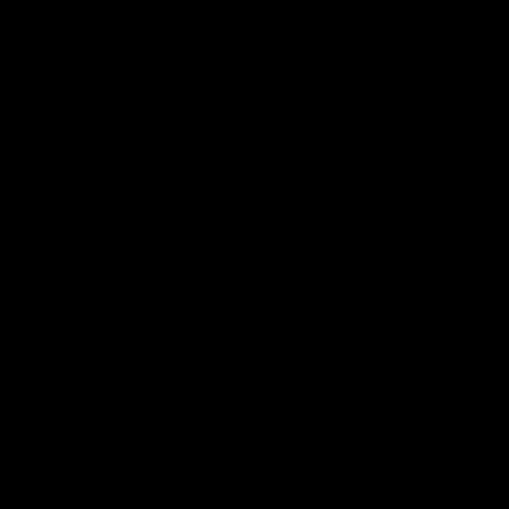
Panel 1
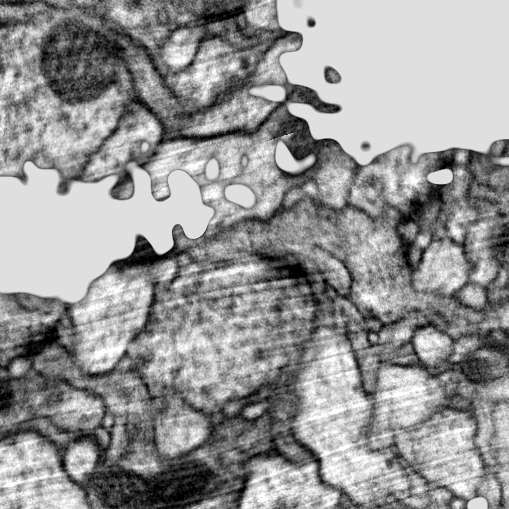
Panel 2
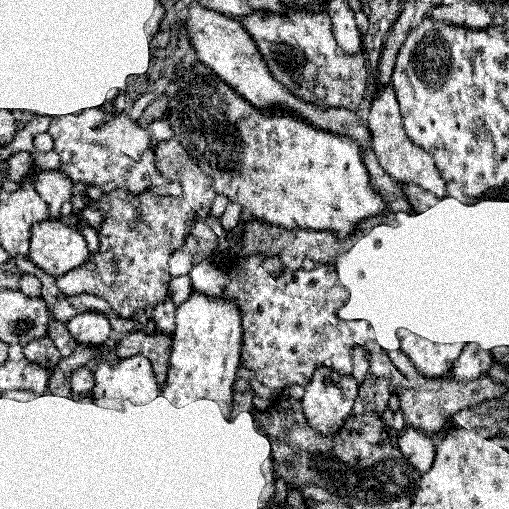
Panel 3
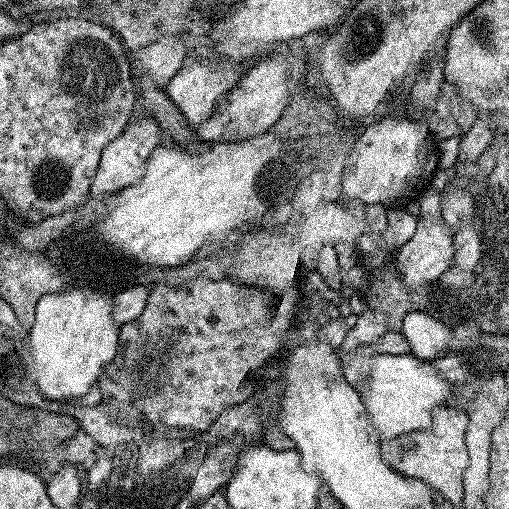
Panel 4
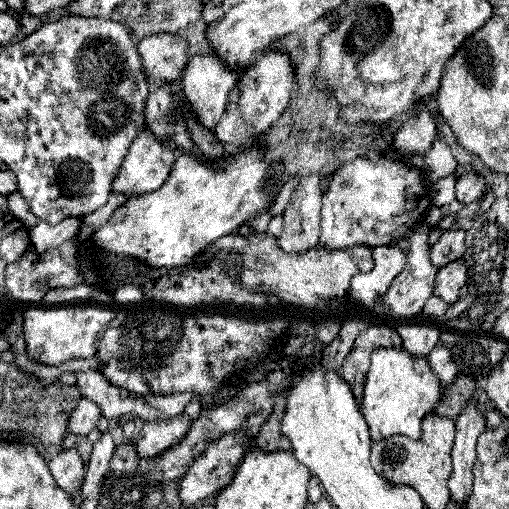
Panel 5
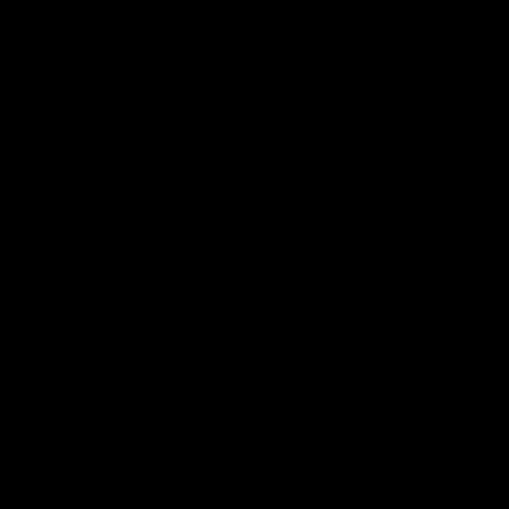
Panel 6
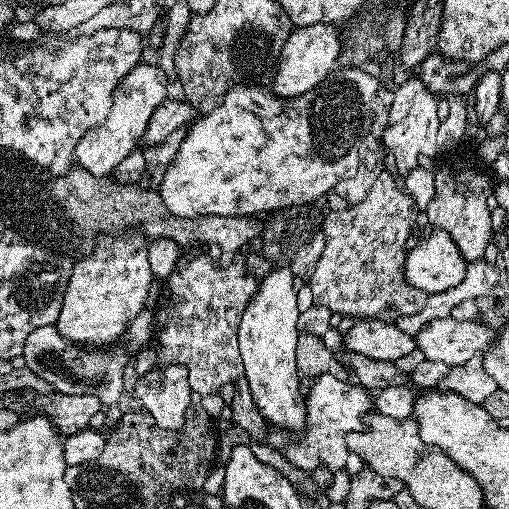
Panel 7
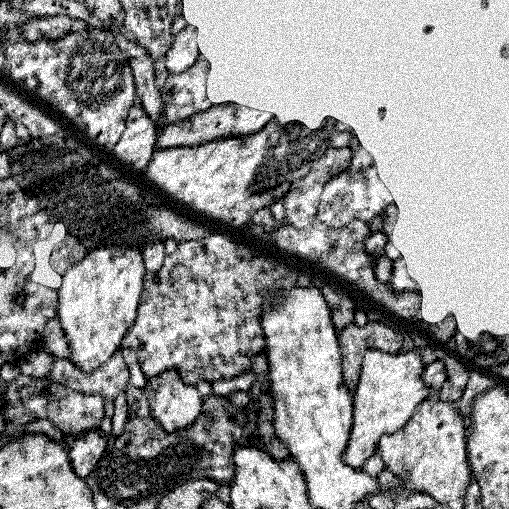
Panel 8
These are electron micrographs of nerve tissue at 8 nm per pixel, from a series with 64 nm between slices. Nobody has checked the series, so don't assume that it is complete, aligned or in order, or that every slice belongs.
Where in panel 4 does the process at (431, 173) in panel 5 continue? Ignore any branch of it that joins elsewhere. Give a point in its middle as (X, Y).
(442, 106)

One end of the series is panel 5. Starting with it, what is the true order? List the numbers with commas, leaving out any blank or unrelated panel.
5, 4, 2, 8, 3, 7

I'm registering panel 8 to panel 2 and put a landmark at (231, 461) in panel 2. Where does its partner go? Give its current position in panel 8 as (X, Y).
(223, 445)

